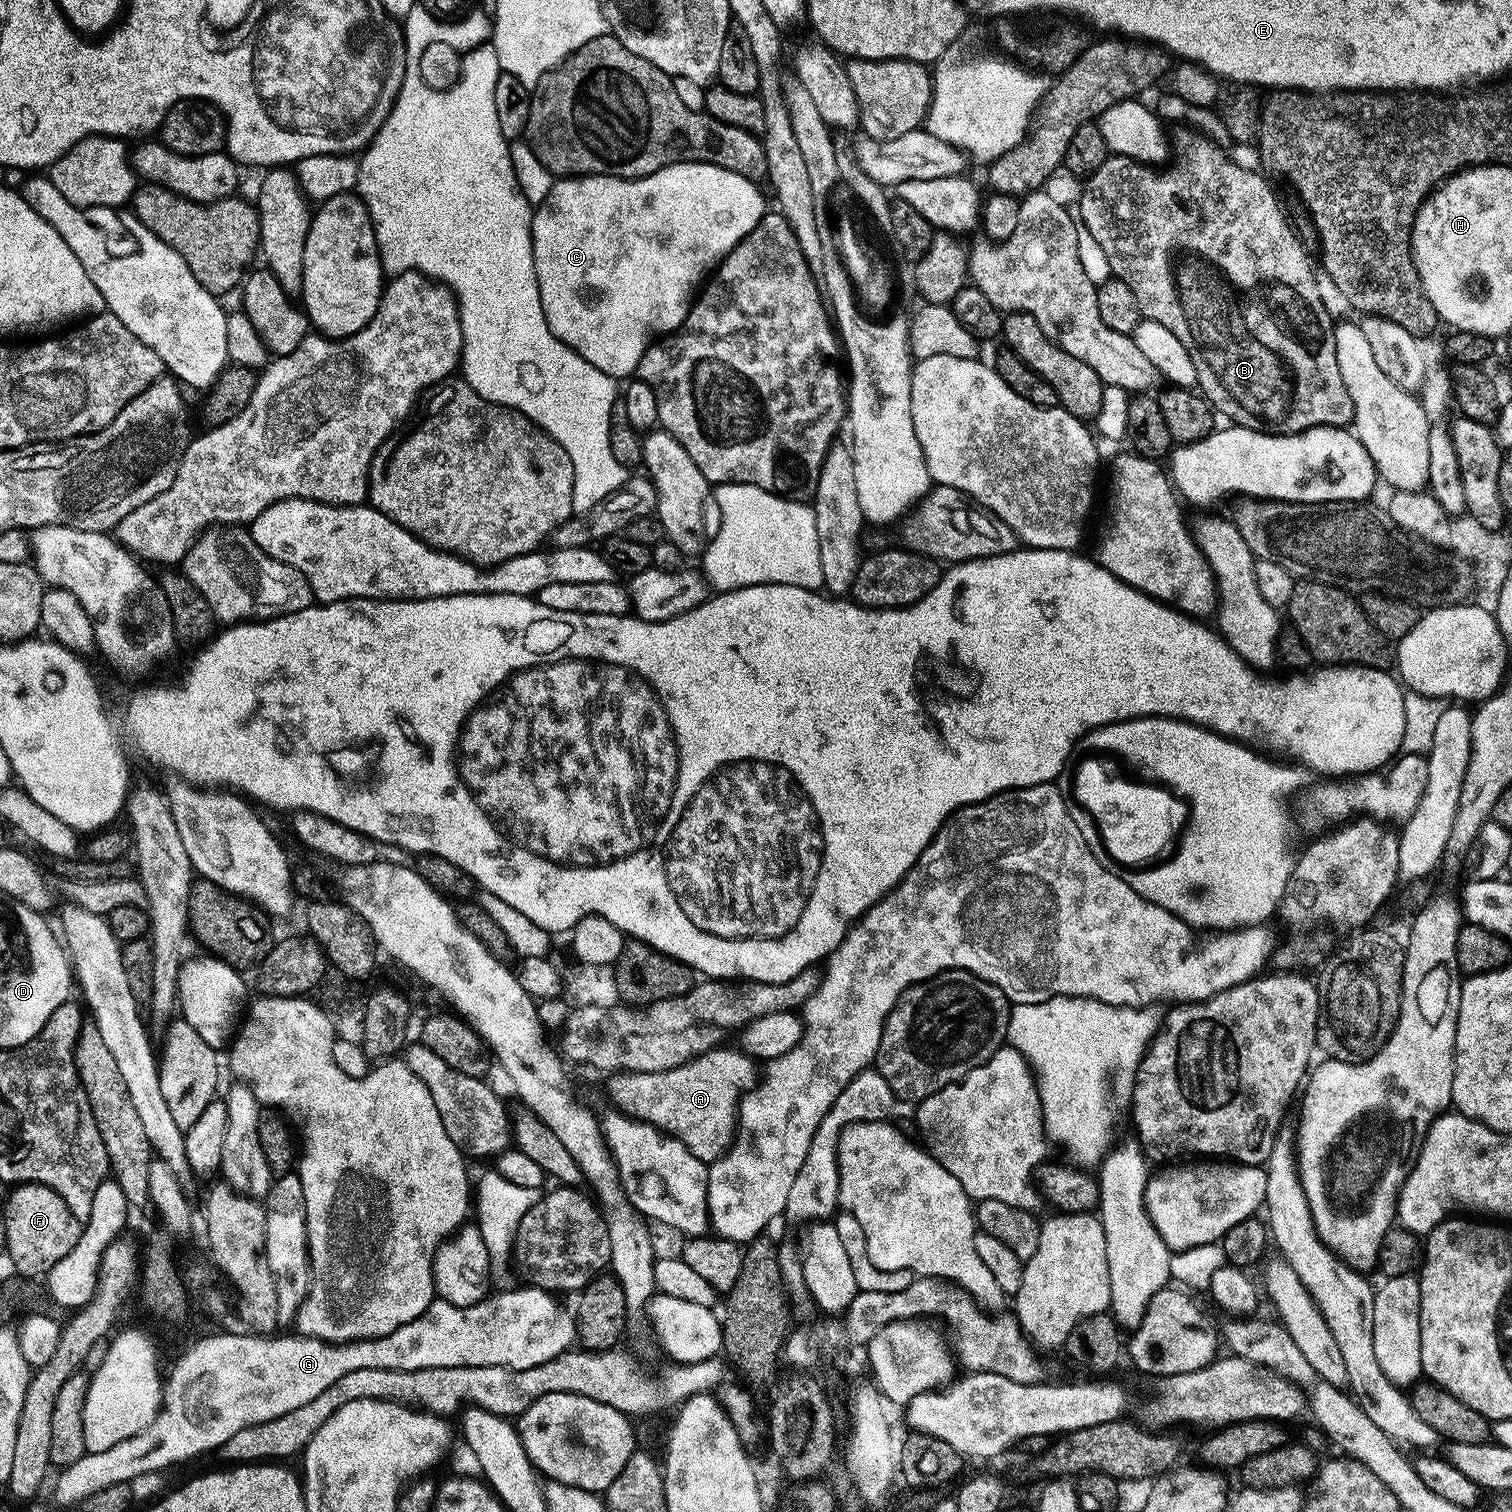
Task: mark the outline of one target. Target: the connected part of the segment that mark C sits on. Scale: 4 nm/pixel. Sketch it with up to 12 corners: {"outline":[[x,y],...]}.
{"outline":[[713,164],[564,178],[550,330],[617,382],[763,222]]}

